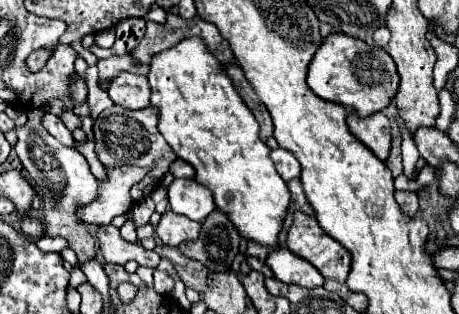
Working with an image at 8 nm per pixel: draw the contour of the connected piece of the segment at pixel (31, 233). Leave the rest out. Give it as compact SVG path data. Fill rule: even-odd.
M21 217L21 231L27 235L27 237L31 237L31 239L39 239L39 237L43 237L43 225L41 225L41 221L39 219L33 219L33 217Z

